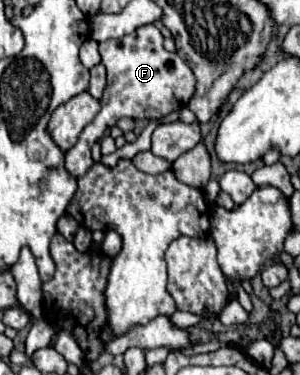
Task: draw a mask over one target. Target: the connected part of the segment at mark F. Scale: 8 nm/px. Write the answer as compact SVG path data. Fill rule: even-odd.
M143 25L137 31L119 37L119 39L109 39L99 43L99 53L101 53L101 63L107 67L107 87L103 91L101 97L101 111L97 113L97 117L83 129L77 145L73 145L73 149L69 149L65 153L65 167L73 177L83 177L91 167L93 167L93 159L91 159L91 145L95 141L101 139L103 131L107 127L111 127L113 123L117 123L121 117L133 117L133 119L163 119L173 111L181 111L183 107L187 107L187 103L193 97L193 89L195 89L195 77L193 71L189 69L189 63L183 61L177 53L169 53L163 47L163 35L155 25Z

